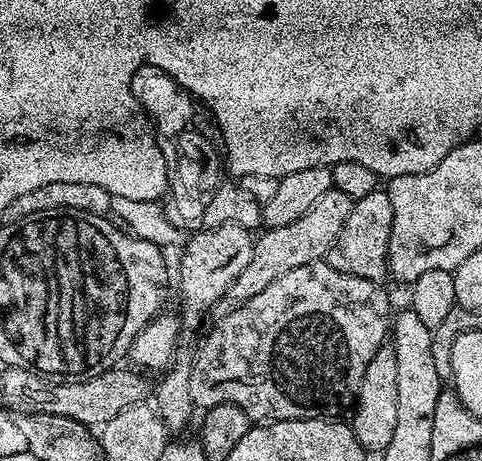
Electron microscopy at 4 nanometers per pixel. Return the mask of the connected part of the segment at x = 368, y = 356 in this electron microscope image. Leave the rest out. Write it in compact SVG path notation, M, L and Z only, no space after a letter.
M325 259L312 262L308 266L296 266L296 270L288 270L288 274L276 278L272 286L264 286L260 294L248 298L243 304L231 307L230 313L207 334L198 348L198 356L192 360L192 398L199 409L205 410L221 404L235 404L248 414L252 422L273 422L275 420L316 420L334 418L341 408L353 409L358 398L358 387L364 376L368 362L372 360L378 348L387 343L388 333L392 328L392 311L390 300L382 289L381 283L364 278L356 278L336 270Z

